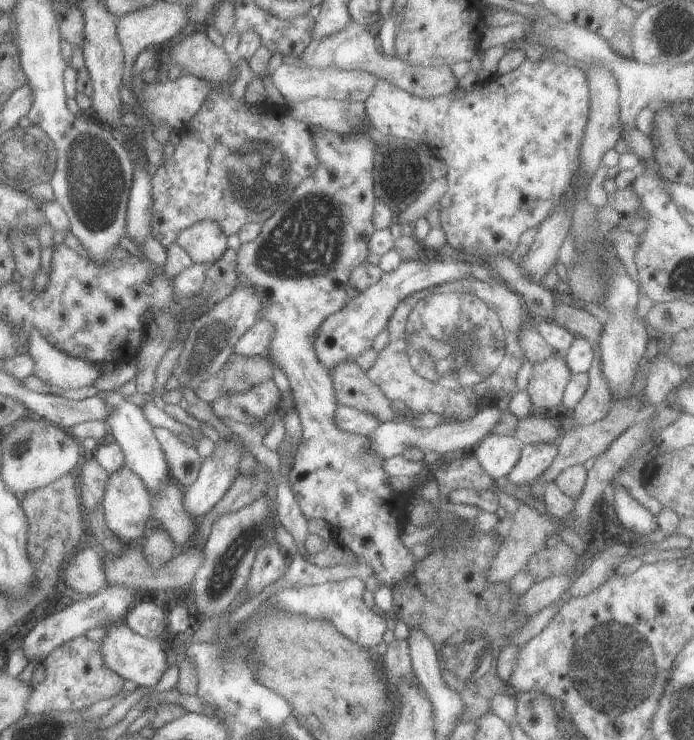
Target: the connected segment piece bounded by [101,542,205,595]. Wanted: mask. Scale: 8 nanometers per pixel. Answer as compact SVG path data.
M137 543L124 545L123 553L120 553L117 558L111 554L102 554L101 566L103 566L103 574L105 574L105 585L107 586L123 586L130 589L146 589L151 594L159 594L164 590L171 588L179 589L186 588L191 584L195 571L203 562L203 548L193 548L188 546L178 549L176 553L169 559L167 564L163 564L159 568L151 568L143 556L143 550Z

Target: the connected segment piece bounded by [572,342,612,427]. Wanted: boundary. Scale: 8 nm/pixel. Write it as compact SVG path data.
M593 344L593 362L587 370L587 390L581 396L573 409L573 422L577 427L587 426L601 420L612 406L612 397L607 388L607 382L601 376L599 364L599 348Z

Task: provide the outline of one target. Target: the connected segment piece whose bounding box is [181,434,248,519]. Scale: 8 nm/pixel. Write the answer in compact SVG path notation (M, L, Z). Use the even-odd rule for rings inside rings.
M233 434L233 438L223 440L219 438L215 442L215 448L211 450L213 454L207 456L207 458L202 461L195 482L189 484L189 486L181 487L181 506L183 506L183 512L185 512L187 516L191 514L191 518L200 518L227 492L227 489L231 486L233 480L237 478L237 474L239 474L238 463L244 451L247 452L248 449L236 434Z

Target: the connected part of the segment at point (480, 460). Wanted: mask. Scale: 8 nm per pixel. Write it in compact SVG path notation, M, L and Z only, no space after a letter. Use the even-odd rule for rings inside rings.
M490 432L478 441L469 453L475 456L479 468L496 482L515 466L521 448L522 442L513 435Z

